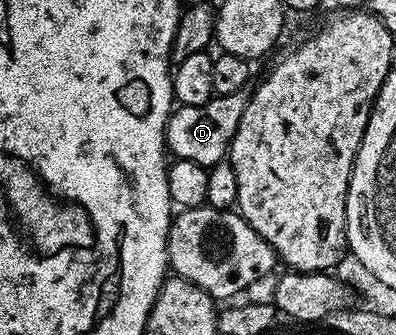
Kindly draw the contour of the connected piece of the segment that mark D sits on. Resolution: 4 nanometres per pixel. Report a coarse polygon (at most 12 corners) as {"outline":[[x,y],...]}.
{"outline":[[250,93],[174,107],[166,149],[212,168],[228,157]]}

